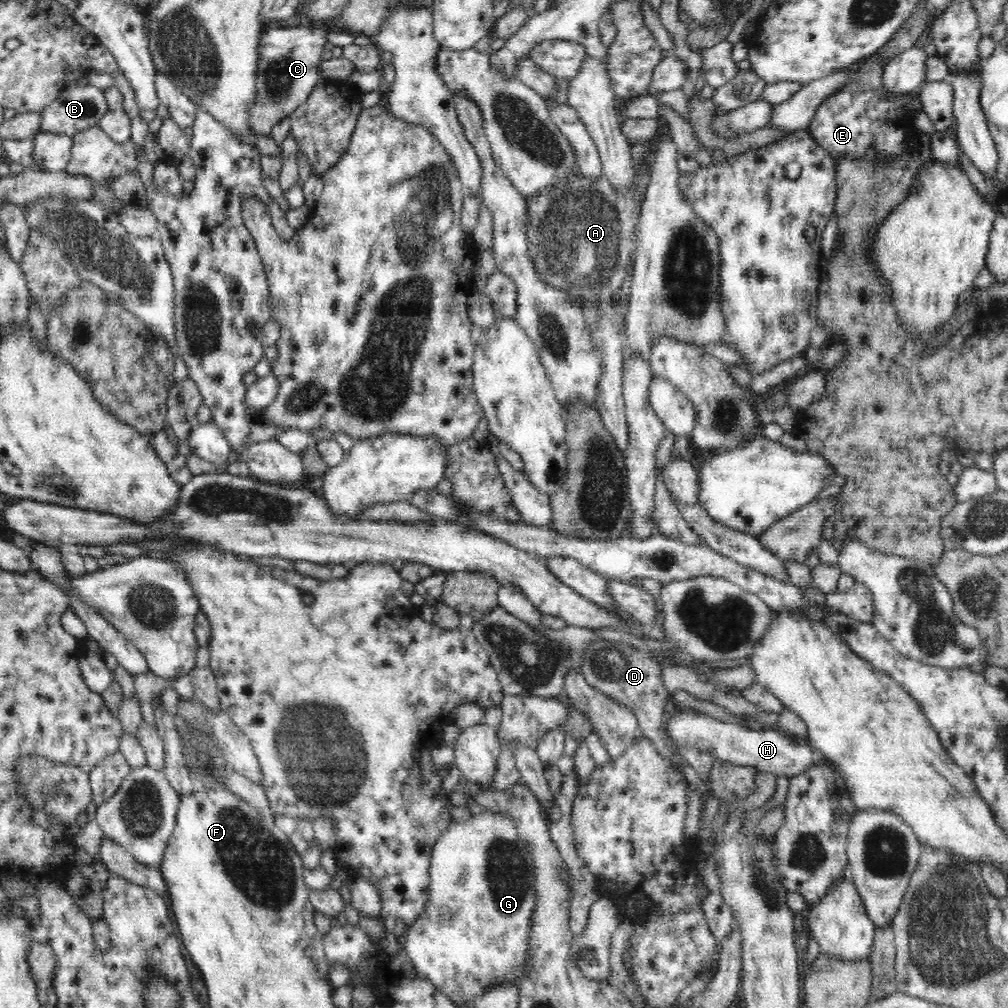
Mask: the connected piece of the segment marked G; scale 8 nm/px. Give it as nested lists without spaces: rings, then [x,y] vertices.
[[[484,809],[464,822],[452,821],[433,844],[428,871],[428,900],[423,915],[417,916],[401,937],[403,949],[420,978],[429,980],[458,1006],[486,990],[519,980],[528,959],[532,914],[536,908],[532,847],[516,829],[508,813]]]

